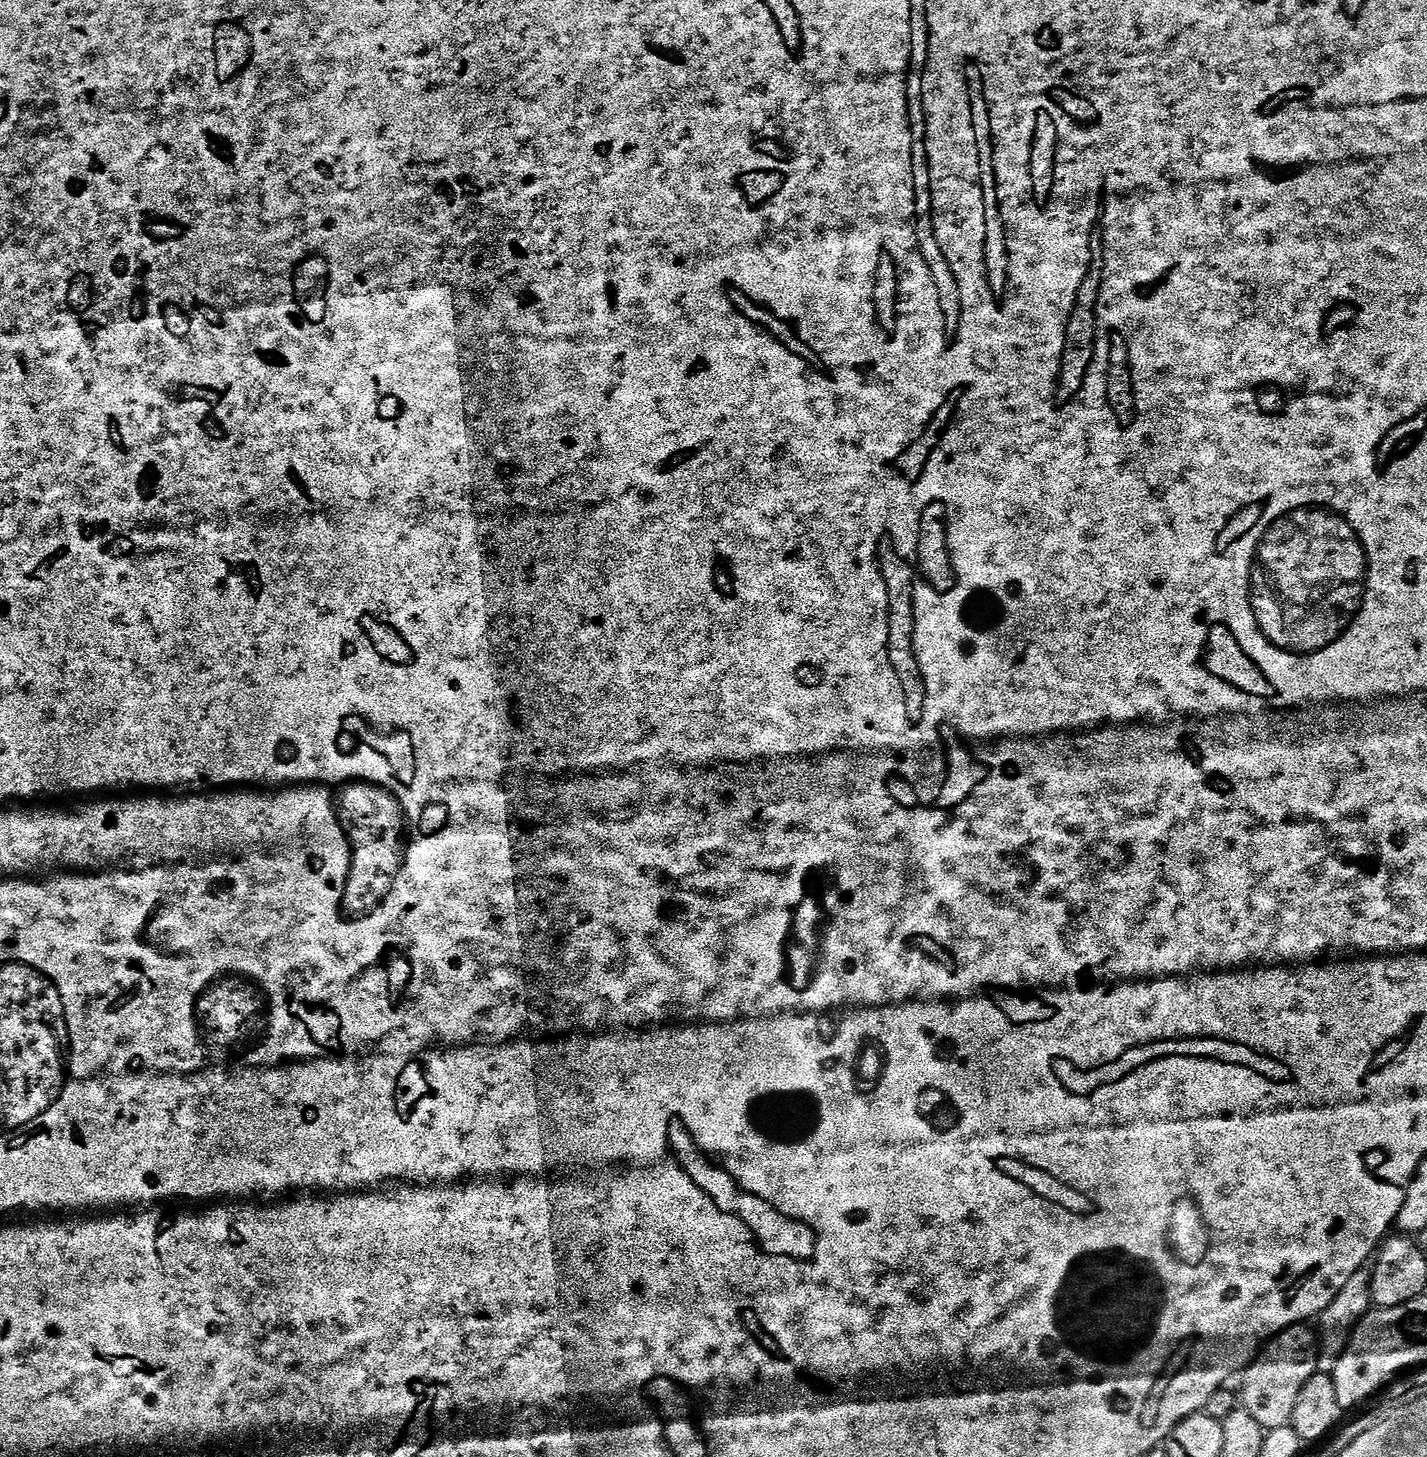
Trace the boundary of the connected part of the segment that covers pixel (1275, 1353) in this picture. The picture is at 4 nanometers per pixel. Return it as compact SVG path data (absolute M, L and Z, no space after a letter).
M1297 1326L1279 1332L1267 1341L1263 1351L1243 1369L1244 1385L1238 1388L1242 1407L1254 1414L1255 1420L1266 1430L1291 1425L1298 1394L1302 1394L1302 1386L1306 1386L1306 1382L1310 1382L1312 1375L1318 1371L1321 1353L1318 1336L1308 1328L1311 1327Z

